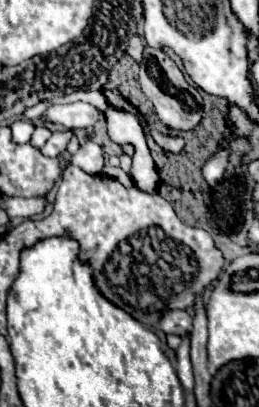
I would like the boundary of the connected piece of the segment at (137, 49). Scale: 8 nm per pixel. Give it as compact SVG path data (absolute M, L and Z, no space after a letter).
M137 33L130 35L126 53L134 60L141 60L143 59L143 49L144 48L140 36Z

